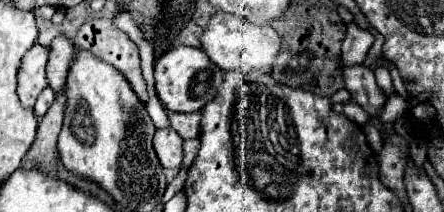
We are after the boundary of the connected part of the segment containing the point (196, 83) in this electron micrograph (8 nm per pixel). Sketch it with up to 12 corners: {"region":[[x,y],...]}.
{"region":[[199,48],[155,62],[155,92],[171,112],[199,112],[223,70]]}

